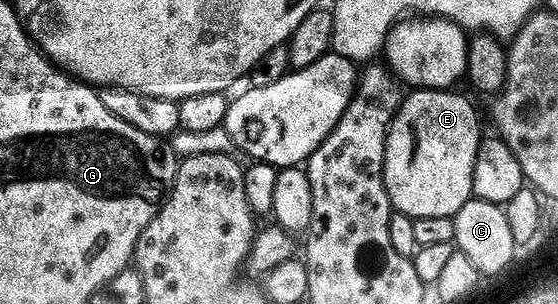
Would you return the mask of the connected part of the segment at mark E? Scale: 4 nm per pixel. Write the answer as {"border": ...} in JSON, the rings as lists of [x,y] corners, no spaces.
{"border":[[[417,89],[413,96],[402,102],[397,116],[389,126],[389,136],[385,146],[385,188],[394,212],[401,212],[410,219],[423,217],[454,218],[461,212],[463,205],[474,198],[473,174],[475,161],[483,142],[481,123],[477,111],[461,95],[453,95],[452,90],[431,91]]]}

